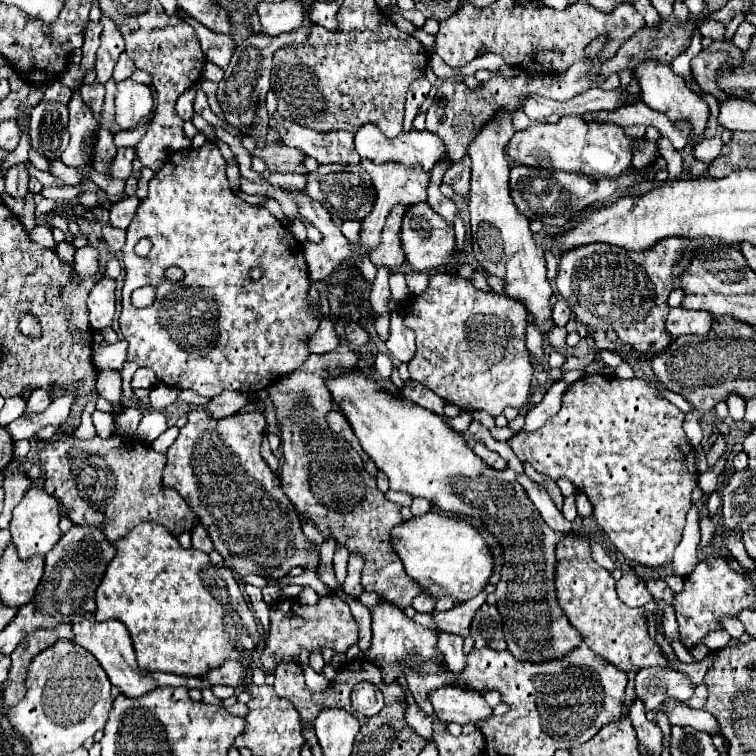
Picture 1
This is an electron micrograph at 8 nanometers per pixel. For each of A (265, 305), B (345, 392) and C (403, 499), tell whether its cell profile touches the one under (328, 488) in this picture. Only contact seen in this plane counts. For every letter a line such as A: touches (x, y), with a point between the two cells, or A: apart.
A: touches (290, 372)
B: touches (332, 379)
C: touches (390, 500)

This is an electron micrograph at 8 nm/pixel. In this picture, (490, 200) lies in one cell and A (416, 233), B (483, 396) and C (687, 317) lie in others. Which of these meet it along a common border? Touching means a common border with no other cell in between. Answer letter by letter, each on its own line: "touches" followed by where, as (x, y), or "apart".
A: apart
B: touches (519, 301)
C: apart

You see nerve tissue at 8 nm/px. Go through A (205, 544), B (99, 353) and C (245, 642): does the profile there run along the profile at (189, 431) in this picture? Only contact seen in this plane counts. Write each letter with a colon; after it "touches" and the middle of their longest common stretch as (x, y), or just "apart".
A: touches (207, 533)
B: apart
C: touches (231, 569)

